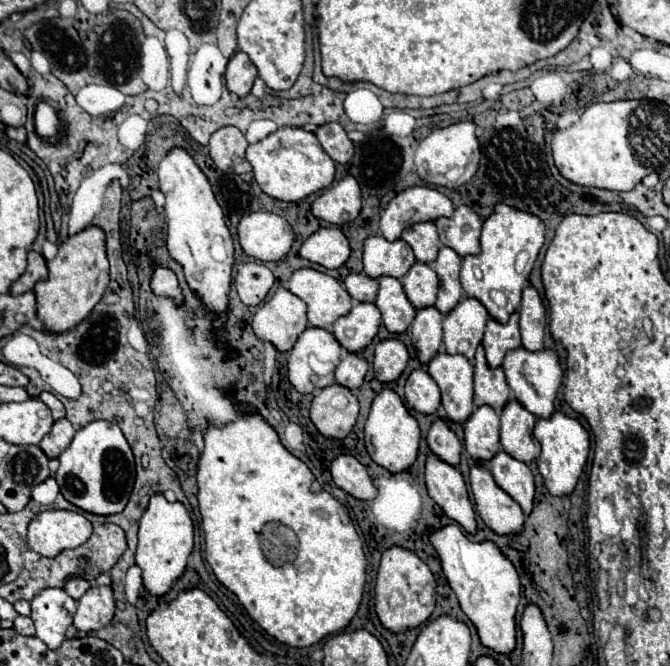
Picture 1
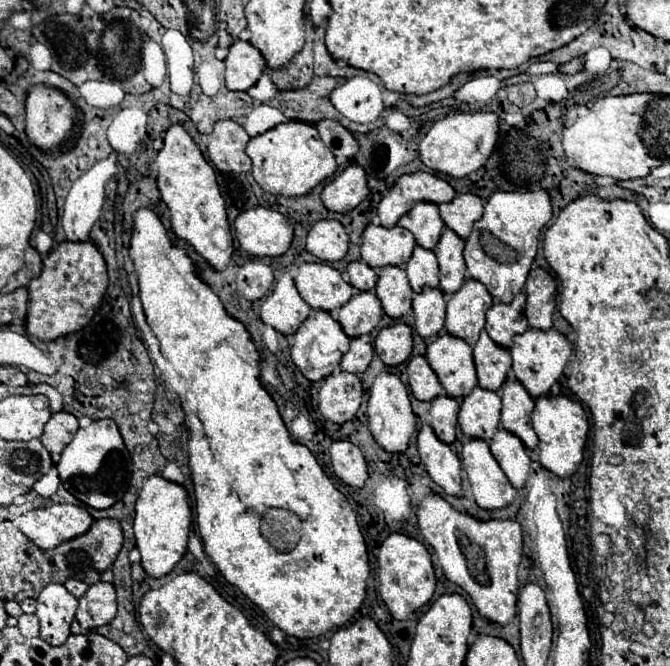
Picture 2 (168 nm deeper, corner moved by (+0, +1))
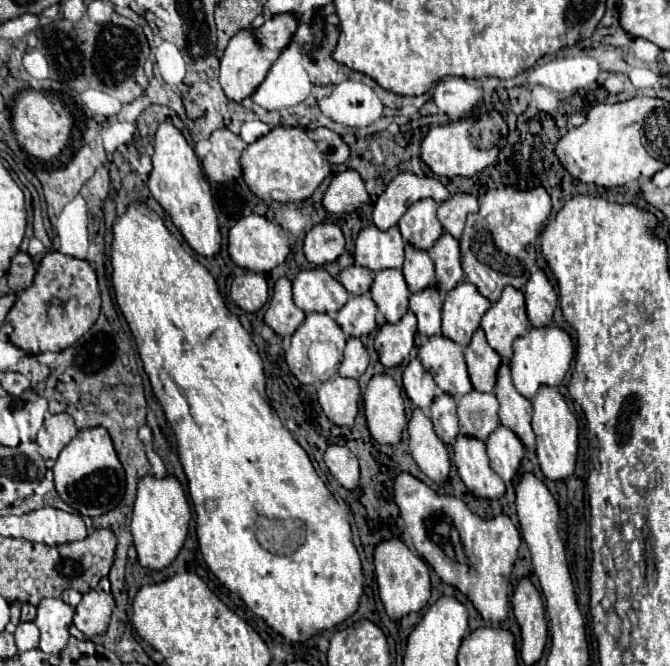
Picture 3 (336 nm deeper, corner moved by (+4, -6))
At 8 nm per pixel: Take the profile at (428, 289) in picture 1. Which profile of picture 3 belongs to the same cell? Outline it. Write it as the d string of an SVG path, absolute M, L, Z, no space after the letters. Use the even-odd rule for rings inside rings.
M405 243L403 275L405 275L405 281L407 281L411 293L417 293L417 291L433 285L435 269L433 269L433 261L431 261L429 253L423 249L413 249L413 245Z

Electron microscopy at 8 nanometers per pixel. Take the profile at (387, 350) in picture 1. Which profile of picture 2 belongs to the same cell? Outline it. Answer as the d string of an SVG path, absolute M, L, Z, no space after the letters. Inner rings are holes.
M395 324L383 328L375 338L375 352L385 366L399 366L403 364L413 350L411 330L405 324Z

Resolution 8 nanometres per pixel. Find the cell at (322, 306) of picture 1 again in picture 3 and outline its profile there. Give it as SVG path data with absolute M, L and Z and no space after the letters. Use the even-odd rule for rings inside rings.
M323 267L301 271L293 281L293 301L305 313L337 313L349 299L347 289Z

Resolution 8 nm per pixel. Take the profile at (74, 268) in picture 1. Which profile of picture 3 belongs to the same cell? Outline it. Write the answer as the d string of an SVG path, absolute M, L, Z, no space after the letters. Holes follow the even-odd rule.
M51 251L41 259L33 285L17 295L15 305L7 313L5 323L11 327L9 341L31 355L63 351L91 329L99 317L99 307L97 275L91 265L59 251Z

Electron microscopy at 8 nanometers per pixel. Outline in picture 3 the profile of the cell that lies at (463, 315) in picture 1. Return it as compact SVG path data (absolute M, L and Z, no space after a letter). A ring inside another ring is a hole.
M469 281L459 283L445 295L443 303L443 335L451 341L467 347L471 335L481 323L483 313L491 307L491 301L483 297Z

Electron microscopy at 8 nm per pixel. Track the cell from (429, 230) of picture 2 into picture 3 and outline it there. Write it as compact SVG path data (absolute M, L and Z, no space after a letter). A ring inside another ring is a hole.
M421 199L413 203L403 215L403 219L413 219L411 235L409 235L413 247L427 251L443 235L443 227L435 211L437 211L437 203L433 199Z

